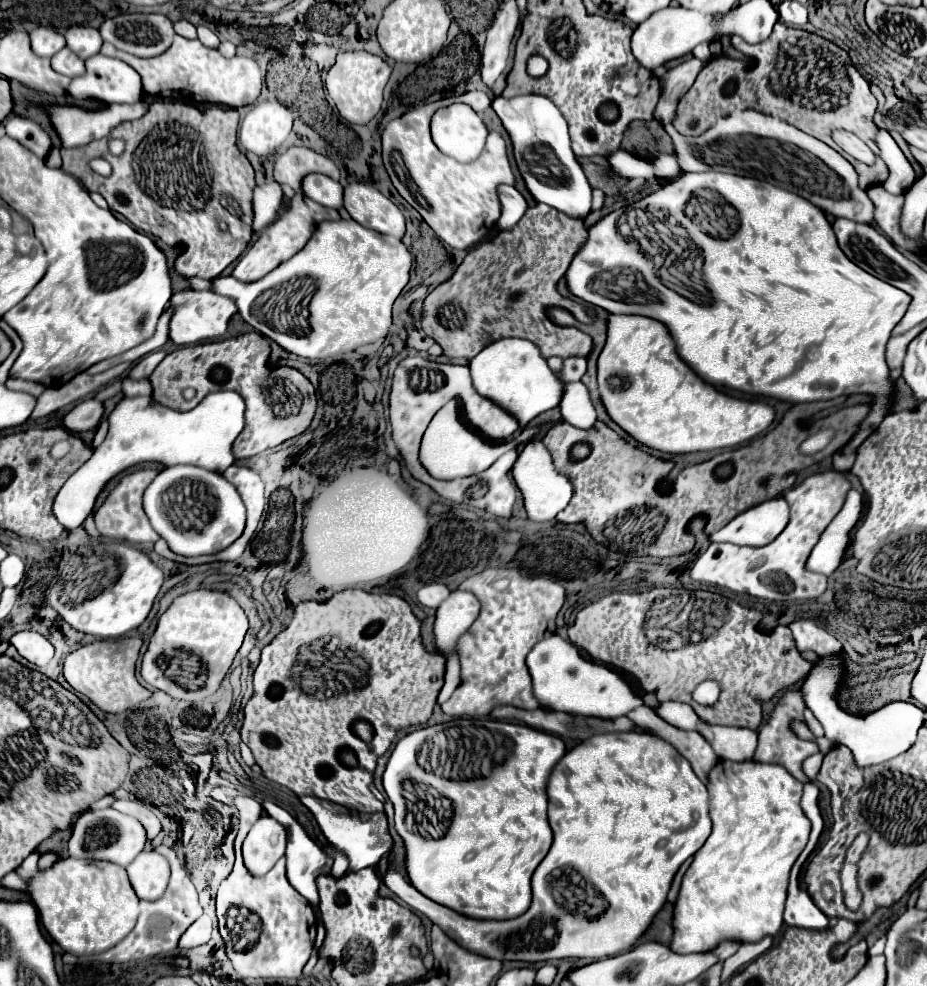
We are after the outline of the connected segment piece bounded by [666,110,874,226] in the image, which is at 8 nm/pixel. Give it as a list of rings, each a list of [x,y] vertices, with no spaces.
[[[740,110],[740,112],[732,112],[724,120],[718,120],[712,128],[708,128],[700,136],[678,134],[674,130],[674,126],[666,126],[666,132],[672,138],[674,154],[678,158],[678,166],[682,172],[710,172],[710,170],[714,170],[714,172],[750,176],[750,178],[764,180],[768,184],[786,188],[790,192],[810,200],[812,204],[816,204],[818,208],[822,208],[824,212],[828,212],[836,218],[848,218],[858,224],[874,226],[874,204],[868,198],[866,190],[862,190],[858,186],[858,174],[856,174],[854,166],[840,152],[830,148],[828,144],[820,142],[818,138],[798,130],[796,126],[792,126],[780,118],[774,118],[774,116],[756,112],[756,110]]]

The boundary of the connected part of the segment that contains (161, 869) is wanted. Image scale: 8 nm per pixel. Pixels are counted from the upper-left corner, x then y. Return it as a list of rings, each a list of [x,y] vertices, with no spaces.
[[[152,848],[142,850],[126,872],[140,900],[158,900],[164,894],[170,878],[168,860]]]

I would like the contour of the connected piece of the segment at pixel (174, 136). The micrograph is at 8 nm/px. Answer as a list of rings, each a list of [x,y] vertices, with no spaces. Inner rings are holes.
[[[152,100],[148,112],[134,120],[124,122],[112,130],[108,138],[94,140],[86,146],[60,150],[62,154],[62,170],[78,178],[86,190],[98,192],[108,202],[108,208],[120,216],[124,216],[134,228],[160,238],[170,246],[182,244],[184,250],[176,258],[176,272],[180,276],[198,276],[204,280],[216,278],[228,268],[248,246],[252,238],[252,190],[254,190],[254,168],[248,158],[238,154],[222,154],[222,162],[214,162],[218,154],[206,154],[206,146],[202,146],[202,134],[194,130],[194,126],[186,126],[186,122],[174,122],[174,114],[170,110],[200,110],[192,104],[178,100]],[[120,138],[126,142],[126,148],[120,156],[112,156],[108,150],[108,140]],[[104,158],[112,166],[112,174],[108,178],[98,176],[88,168],[88,160]]]

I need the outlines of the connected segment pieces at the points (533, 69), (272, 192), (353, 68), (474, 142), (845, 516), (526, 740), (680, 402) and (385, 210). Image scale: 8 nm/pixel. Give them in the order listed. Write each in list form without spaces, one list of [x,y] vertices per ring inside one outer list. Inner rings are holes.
[[[534,54],[534,56],[530,56],[527,62],[527,72],[532,77],[540,77],[546,73],[548,70],[548,62],[546,62],[546,58],[542,58],[542,56],[538,56],[538,54]]]
[[[270,182],[254,190],[254,230],[256,232],[262,232],[276,218],[282,196],[284,192],[278,182]]]
[[[362,50],[360,52],[342,52],[336,56],[336,64],[328,70],[324,88],[326,88],[326,94],[332,100],[334,108],[348,124],[368,124],[382,106],[382,92],[390,78],[390,72],[392,72],[392,68],[380,56],[374,56],[374,54],[362,52]]]
[[[452,104],[432,116],[432,140],[438,150],[458,162],[472,162],[486,144],[488,128],[468,104]]]
[[[850,490],[840,510],[840,516],[836,516],[827,526],[806,562],[806,568],[810,572],[830,576],[840,566],[844,552],[848,548],[850,530],[856,526],[860,512],[862,512],[862,494]]]
[[[458,718],[458,720],[450,720],[446,724],[436,724],[430,728],[420,728],[416,732],[410,732],[408,736],[404,736],[402,740],[398,740],[396,748],[392,750],[392,756],[386,764],[386,772],[384,772],[384,790],[390,798],[390,802],[394,804],[394,826],[398,830],[398,834],[404,838],[406,844],[406,872],[410,878],[410,884],[424,894],[426,898],[448,906],[450,910],[468,916],[468,918],[476,918],[476,920],[510,920],[516,918],[520,914],[524,914],[530,906],[532,900],[532,890],[530,890],[530,878],[536,870],[536,866],[542,862],[542,858],[548,854],[550,844],[552,844],[552,830],[548,824],[548,816],[546,816],[546,806],[548,806],[548,796],[546,796],[546,782],[548,776],[552,772],[552,768],[556,766],[556,762],[566,754],[566,744],[560,736],[556,734],[548,734],[536,728],[530,728],[526,724],[514,724],[514,722],[502,722],[502,720],[492,720],[492,718]],[[406,778],[414,778],[414,782],[430,782],[430,786],[434,786],[436,790],[442,790],[442,794],[446,794],[446,798],[450,798],[454,802],[454,822],[450,822],[450,830],[446,830],[446,838],[438,838],[438,842],[426,842],[426,838],[418,838],[418,834],[410,834],[410,830],[406,830],[406,826],[402,826],[402,782],[406,782]]]
[[[638,314],[608,318],[608,338],[598,358],[598,390],[608,416],[622,430],[668,454],[738,446],[762,434],[776,418],[770,404],[726,396],[698,378],[676,354],[666,324]]]
[[[352,182],[344,188],[344,208],[354,220],[358,220],[358,224],[380,234],[402,238],[406,232],[400,208],[374,186],[364,182]]]

